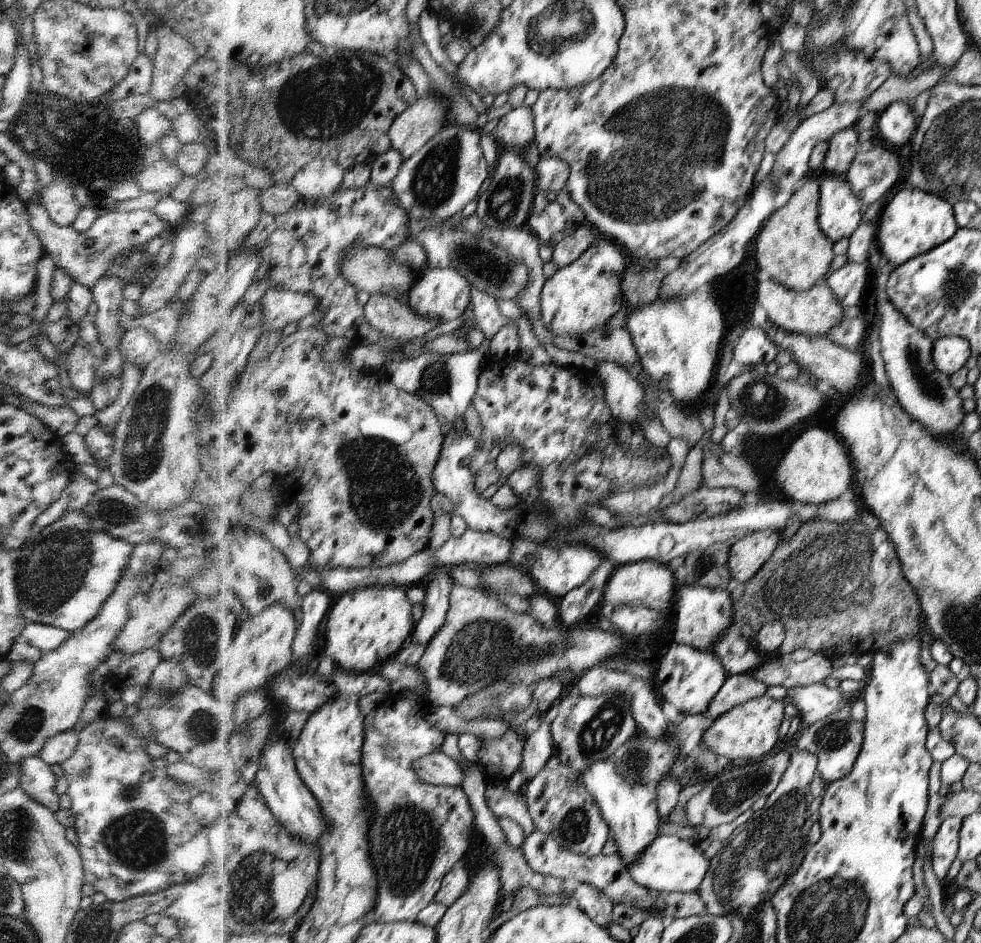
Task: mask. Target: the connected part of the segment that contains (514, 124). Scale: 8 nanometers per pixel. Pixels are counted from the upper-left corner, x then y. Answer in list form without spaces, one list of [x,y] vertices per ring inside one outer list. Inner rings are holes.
[[[528,107],[512,109],[499,118],[494,134],[508,148],[518,151],[535,142],[533,110]]]

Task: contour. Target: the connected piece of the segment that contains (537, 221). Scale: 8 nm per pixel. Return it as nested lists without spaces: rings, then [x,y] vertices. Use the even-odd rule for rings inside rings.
[[[566,187],[554,196],[548,196],[544,191],[535,191],[526,225],[529,230],[537,236],[540,244],[543,244],[546,249],[560,242],[584,224],[587,224],[584,213],[570,198]]]

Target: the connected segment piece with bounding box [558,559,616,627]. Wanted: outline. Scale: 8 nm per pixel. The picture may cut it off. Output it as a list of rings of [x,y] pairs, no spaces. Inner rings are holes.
[[[604,559],[603,563],[593,570],[589,579],[582,583],[582,586],[573,588],[562,597],[562,602],[560,602],[560,608],[558,610],[558,612],[560,612],[560,614],[558,614],[558,620],[562,626],[571,627],[572,625],[578,625],[580,620],[584,620],[591,612],[597,610],[602,602],[609,578],[614,574],[614,570],[616,570],[616,564]]]

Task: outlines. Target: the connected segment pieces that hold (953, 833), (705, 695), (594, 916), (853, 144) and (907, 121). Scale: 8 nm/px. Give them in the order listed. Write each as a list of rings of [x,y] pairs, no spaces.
[[[948,817],[943,820],[931,844],[931,862],[934,874],[941,881],[944,879],[952,862],[957,857],[959,828],[963,818]]]
[[[674,641],[666,642],[666,648],[660,656],[659,668],[652,683],[659,699],[671,702],[684,715],[704,714],[711,700],[722,688],[728,678],[728,672],[717,655],[708,651],[699,651],[691,646],[679,645]]]
[[[588,883],[573,885],[573,900],[589,917],[601,927],[612,924],[613,900]]]
[[[848,127],[834,134],[828,141],[829,149],[823,162],[825,174],[832,177],[842,177],[848,172],[857,155],[858,132],[855,127]]]
[[[896,101],[879,112],[876,122],[877,138],[890,144],[906,144],[910,142],[916,130],[916,118],[912,106],[906,101]]]

